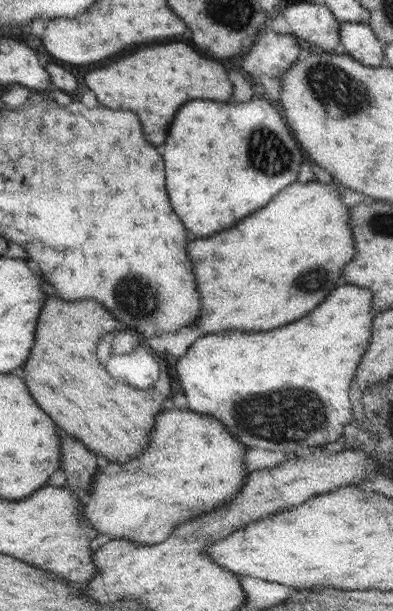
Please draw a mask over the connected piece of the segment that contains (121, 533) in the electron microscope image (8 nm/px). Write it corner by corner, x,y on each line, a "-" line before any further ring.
169,409
162,410
163,413
159,412
155,417
155,424
153,424
153,431
151,431
151,437
149,437
149,443
147,447
127,462
115,462
115,460
109,460
108,465
105,467
99,466
99,471
95,474
89,491
87,491
87,501
83,503
81,508
81,515
83,515
83,521
87,521
87,525
91,529
95,529
98,535
109,535
111,539
127,539
127,541
133,541
133,543
139,543
139,545
155,545
156,543
164,542
171,532
177,529
177,525
185,524
187,520
191,520
195,517
205,514
205,509
213,509
213,507
221,507
223,503
233,500
237,492
243,488
245,484
245,473
249,475
249,469
245,471
243,467
243,453
245,453
245,445
239,443
235,437
231,437
225,427
219,423
215,417
209,417
209,415
201,415
201,413
195,413
191,409

